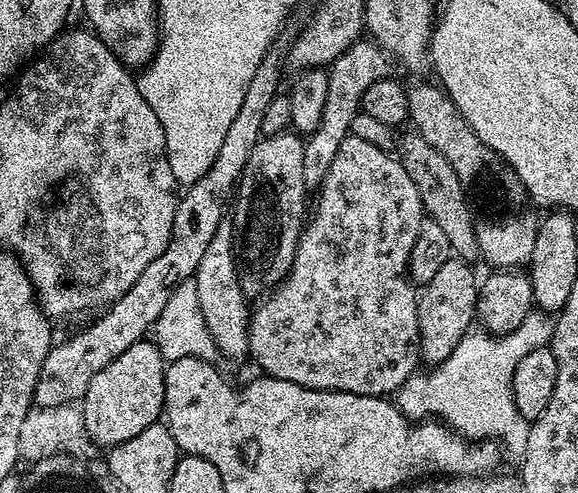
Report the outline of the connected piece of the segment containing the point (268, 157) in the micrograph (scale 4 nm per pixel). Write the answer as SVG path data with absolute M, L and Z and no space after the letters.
M287 132L285 134L267 134L258 139L256 148L252 148L252 152L248 156L248 164L242 169L242 176L238 180L236 193L232 198L232 221L234 224L234 249L238 259L238 279L240 280L240 288L246 293L247 299L258 300L267 292L274 289L275 286L286 279L287 274L290 273L294 257L298 251L298 238L302 235L304 229L304 217L302 213L306 210L306 170L308 170L308 163L304 161L305 141L297 133Z

